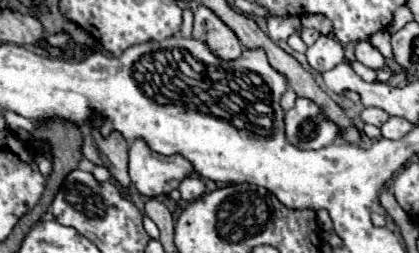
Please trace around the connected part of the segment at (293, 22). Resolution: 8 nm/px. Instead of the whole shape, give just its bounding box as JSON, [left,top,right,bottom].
[268,16,300,42]

